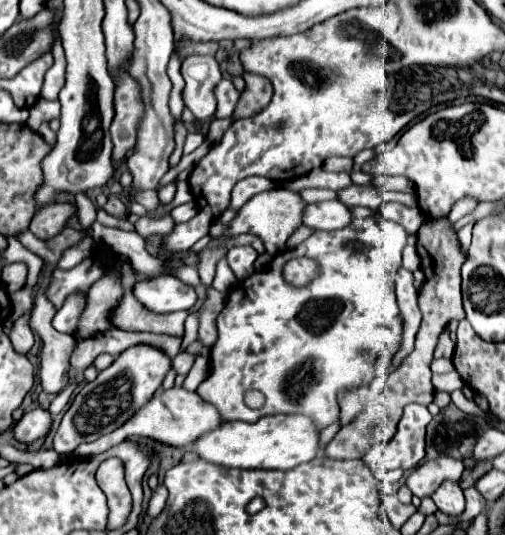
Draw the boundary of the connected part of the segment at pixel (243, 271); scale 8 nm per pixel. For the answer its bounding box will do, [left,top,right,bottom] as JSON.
[226,247,258,281]

